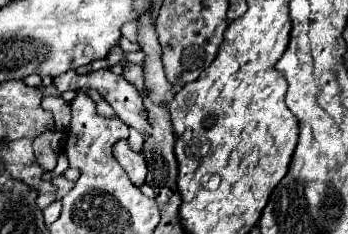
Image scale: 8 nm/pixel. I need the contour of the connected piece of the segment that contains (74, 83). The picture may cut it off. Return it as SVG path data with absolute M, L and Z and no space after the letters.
M99 69L89 75L77 75L75 71L67 71L63 75L57 75L53 79L53 85L59 93L77 89L97 89L99 95L113 107L119 119L123 119L129 127L137 129L145 137L151 133L141 93L129 81L125 81L123 75L115 75L109 69Z

